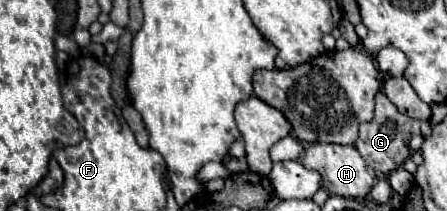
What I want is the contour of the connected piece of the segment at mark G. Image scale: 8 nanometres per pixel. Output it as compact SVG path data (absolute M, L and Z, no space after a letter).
M378 93L376 97L376 113L374 119L370 123L362 123L360 125L360 135L356 139L356 149L360 151L360 155L366 159L366 163L380 173L390 173L396 167L400 167L408 157L410 157L410 147L408 141L414 135L414 131L420 131L420 121L410 119L406 115L402 115L384 93Z

